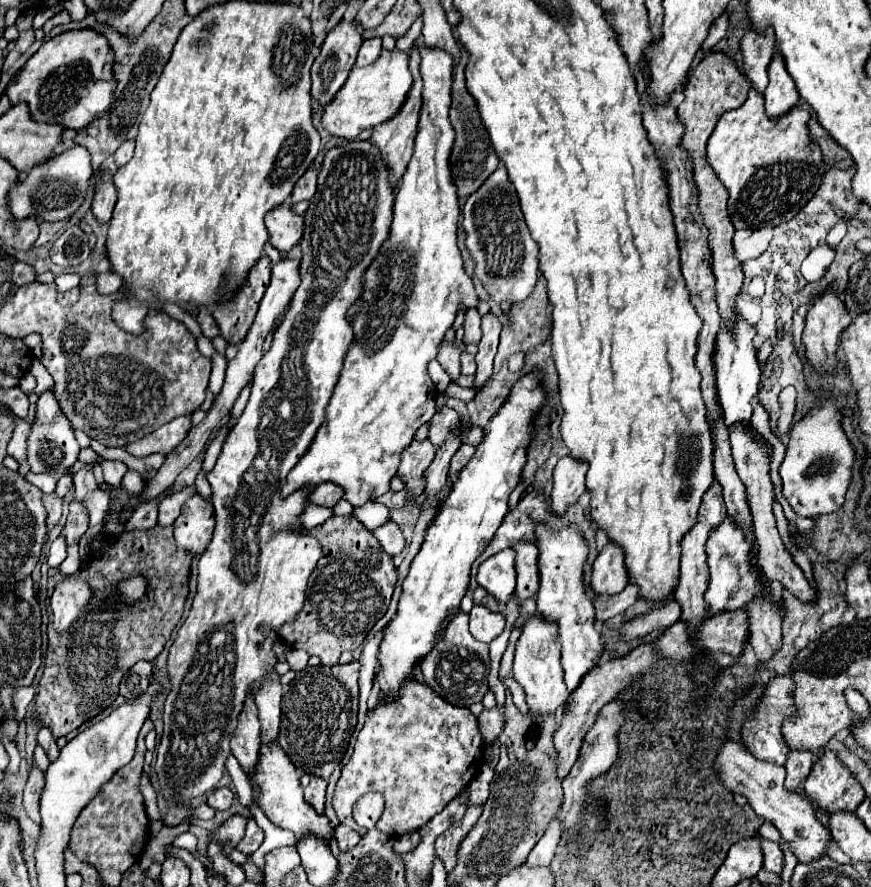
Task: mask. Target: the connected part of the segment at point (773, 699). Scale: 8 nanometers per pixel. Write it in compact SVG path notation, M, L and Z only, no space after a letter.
M775 676L769 686L765 688L765 696L761 700L761 704L757 706L757 710L751 714L751 718L747 720L745 728L743 728L743 744L747 746L747 750L763 762L773 762L783 766L785 758L787 758L787 744L783 740L781 734L781 726L785 720L793 718L793 714L797 714L795 708L795 700L793 700L793 690L795 690L795 682L793 678L787 676Z

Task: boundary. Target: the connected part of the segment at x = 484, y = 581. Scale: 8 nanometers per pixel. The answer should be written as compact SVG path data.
M503 550L491 558L487 558L477 572L477 582L489 594L493 594L499 606L505 606L509 596L515 592L517 572L515 572L515 552Z

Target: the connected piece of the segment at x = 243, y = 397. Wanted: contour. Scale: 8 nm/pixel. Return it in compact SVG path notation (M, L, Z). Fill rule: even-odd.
M253 380L241 390L241 394L239 394L239 398L237 398L237 402L235 402L235 406L233 406L233 412L231 412L231 416L239 416L241 412L243 412L243 408L245 408L245 404L247 404L247 398L249 398L249 392L251 392L251 384L253 384Z

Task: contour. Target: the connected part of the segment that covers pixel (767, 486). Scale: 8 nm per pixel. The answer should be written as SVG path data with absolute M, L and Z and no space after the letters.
M749 426L749 434L741 434L741 430L729 430L729 432L731 432L735 470L745 484L745 494L747 494L747 502L749 502L749 510L751 510L753 536L755 536L755 544L757 544L757 564L761 566L761 572L763 572L765 578L769 578L769 582L781 584L795 598L799 598L805 604L811 604L811 602L817 600L817 594L809 586L809 582L805 580L801 568L793 562L787 548L783 546L781 536L779 536L777 526L775 526L775 516L771 512L771 504L773 504L773 484L771 484L771 478L769 478L771 454L767 454L767 448L761 442L755 440L755 436L751 432L751 426Z

